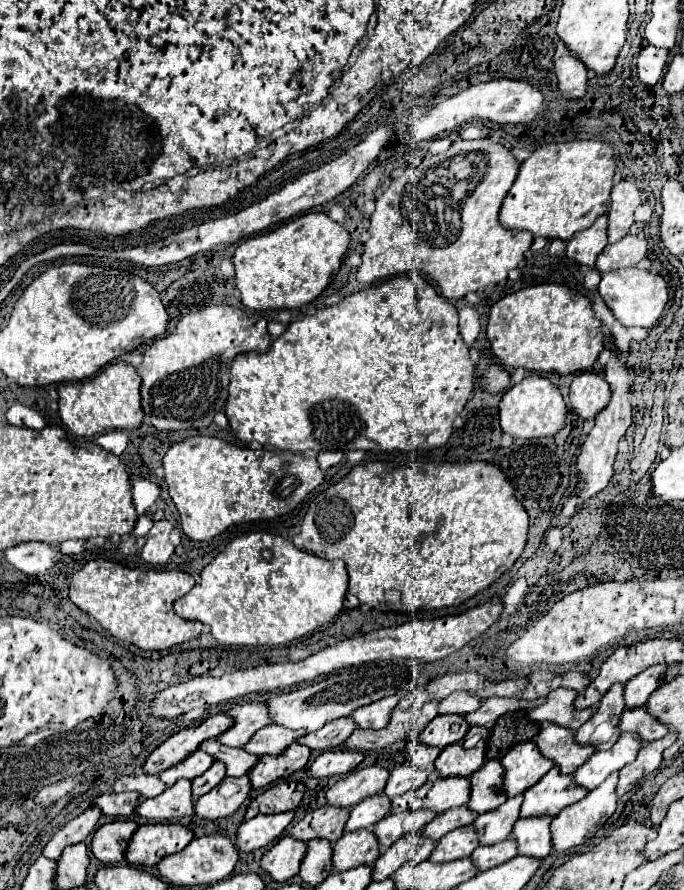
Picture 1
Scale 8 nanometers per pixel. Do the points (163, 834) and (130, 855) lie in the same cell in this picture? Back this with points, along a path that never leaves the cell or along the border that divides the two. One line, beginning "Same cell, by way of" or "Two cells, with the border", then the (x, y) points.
Same cell, by way of (135, 854)

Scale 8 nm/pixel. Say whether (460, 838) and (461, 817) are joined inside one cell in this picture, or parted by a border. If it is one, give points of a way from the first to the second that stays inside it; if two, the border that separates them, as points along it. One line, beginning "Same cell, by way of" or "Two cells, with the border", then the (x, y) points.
Two cells, with the border (436, 842), (455, 829), (468, 827), (473, 824)

